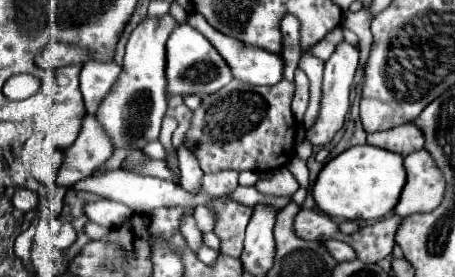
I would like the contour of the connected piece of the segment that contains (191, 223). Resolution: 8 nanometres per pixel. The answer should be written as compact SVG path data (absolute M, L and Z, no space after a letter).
M186 214L186 216L184 216L180 231L190 249L197 253L202 245L202 233L197 229L193 214Z

